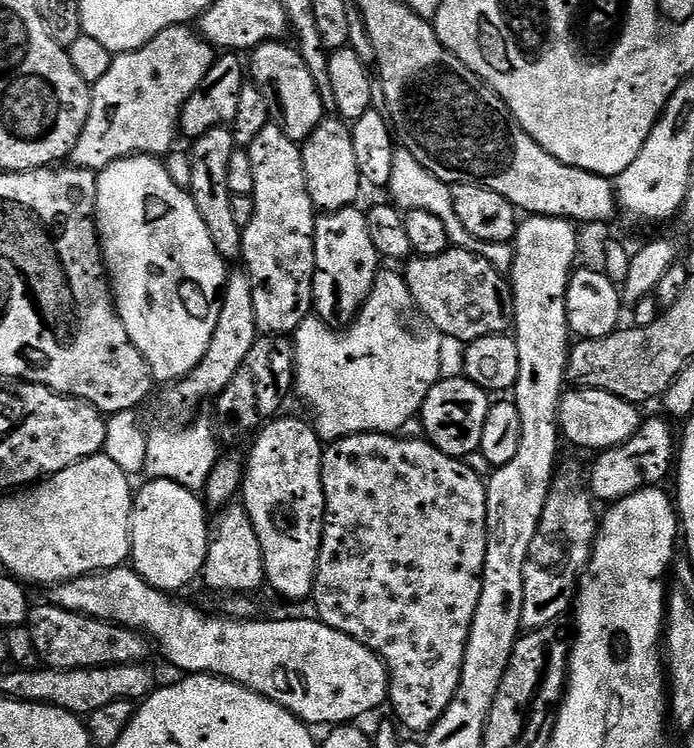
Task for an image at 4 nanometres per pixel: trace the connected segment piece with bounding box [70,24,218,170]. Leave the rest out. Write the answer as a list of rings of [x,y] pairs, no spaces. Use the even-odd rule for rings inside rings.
[[[182,24],[162,30],[162,34],[158,34],[138,50],[113,55],[110,70],[106,70],[106,74],[102,74],[102,78],[98,78],[98,82],[91,85],[90,114],[72,151],[71,163],[78,168],[99,170],[124,156],[163,157],[163,152],[170,151],[172,143],[178,137],[184,103],[188,101],[190,94],[194,94],[194,90],[198,90],[217,59],[217,49],[199,35],[195,27]]]

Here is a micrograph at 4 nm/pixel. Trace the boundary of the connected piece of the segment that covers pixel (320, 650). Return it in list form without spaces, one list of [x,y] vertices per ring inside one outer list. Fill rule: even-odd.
[[[128,566],[111,568],[105,572],[92,572],[88,576],[79,576],[73,580],[68,580],[65,584],[57,584],[51,589],[51,603],[58,605],[62,610],[77,612],[83,616],[89,616],[95,620],[105,620],[107,624],[120,624],[123,628],[132,628],[134,631],[143,634],[153,645],[160,647],[160,652],[176,668],[181,668],[184,674],[203,674],[205,676],[218,676],[222,680],[228,680],[232,684],[242,686],[246,690],[258,693],[268,700],[272,700],[278,706],[290,710],[299,720],[303,720],[309,726],[315,724],[328,724],[327,726],[339,726],[341,724],[350,724],[359,721],[359,716],[364,716],[367,712],[372,712],[375,708],[385,707],[388,700],[388,668],[379,656],[375,656],[370,649],[362,646],[354,638],[326,626],[319,618],[312,620],[256,620],[257,618],[229,618],[227,615],[207,616],[204,612],[199,612],[192,604],[179,604],[176,598],[173,598],[167,592],[161,592],[160,589],[150,586],[139,576],[135,570]]]

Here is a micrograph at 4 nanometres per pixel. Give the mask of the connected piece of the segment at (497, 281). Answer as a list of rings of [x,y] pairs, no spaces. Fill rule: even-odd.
[[[455,246],[437,256],[416,256],[407,261],[403,283],[408,285],[408,295],[411,303],[420,307],[420,312],[433,324],[435,331],[441,337],[449,336],[452,340],[471,342],[487,336],[505,335],[513,327],[512,290],[505,273],[499,272],[486,258]]]

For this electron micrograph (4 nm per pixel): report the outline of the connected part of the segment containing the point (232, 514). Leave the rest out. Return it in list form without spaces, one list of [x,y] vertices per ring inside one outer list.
[[[230,503],[219,509],[215,516],[202,573],[205,586],[216,592],[232,592],[228,594],[252,594],[248,592],[256,592],[260,587],[263,589],[266,581],[262,546],[258,542],[254,522],[250,522],[250,514],[244,509],[243,503]]]

